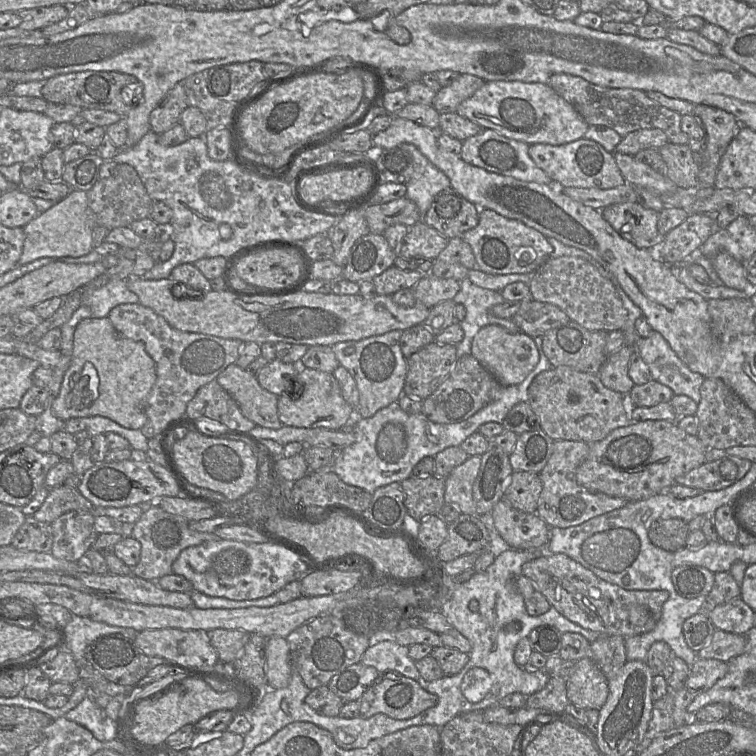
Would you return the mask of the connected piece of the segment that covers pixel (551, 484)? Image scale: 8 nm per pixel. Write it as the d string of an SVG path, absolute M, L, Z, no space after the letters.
M557 440L554 442L553 453L539 474L543 490L536 512L550 528L577 526L628 503L623 498L590 492L577 482L576 470L587 457L589 449L590 444L582 441Z

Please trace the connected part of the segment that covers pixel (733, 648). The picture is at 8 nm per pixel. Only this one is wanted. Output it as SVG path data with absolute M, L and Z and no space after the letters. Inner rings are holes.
M716 629L711 642L698 651L698 657L729 662L734 657L742 654L746 645L744 635Z

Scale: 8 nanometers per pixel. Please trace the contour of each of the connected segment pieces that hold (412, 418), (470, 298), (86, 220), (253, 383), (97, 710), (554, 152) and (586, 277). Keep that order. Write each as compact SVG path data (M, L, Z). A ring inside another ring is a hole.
M533 338L539 353L539 362L533 371L520 384L501 387L497 398L476 412L470 418L451 424L430 421L423 413L410 414L399 403L392 403L368 418L357 418L341 430L352 430L355 441L339 452L334 451L331 470L346 484L359 487L372 494L379 487L393 482L401 483L411 476L415 465L425 457L434 457L442 450L461 446L479 428L488 422L501 423L508 412L520 402L528 402L528 388L533 379L552 366L542 349L542 338Z
M465 278L460 282L460 290L453 301L462 304L466 309L466 317L460 322L463 330L469 328L471 323L478 323L485 326L505 326L511 333L520 332L512 319L498 318L492 314L495 305L505 302L500 292L478 287L469 278Z
M72 190L50 209L39 213L24 228L25 241L18 265L24 265L44 257L81 257L93 249L95 220L87 203L87 193Z
M235 363L227 366L215 379L236 401L242 414L256 426L280 429L278 396L263 389L254 374Z
M91 694L87 695L65 717L88 729L100 742L109 742L115 739L116 722L97 705Z
M585 137L561 144L536 143L529 146L529 155L558 187L610 189L625 183L614 153L607 152L596 141Z
M574 256L549 258L532 274L528 287L531 299L557 306L568 315L571 322L590 331L609 333L621 330L627 321L628 311L612 282L584 258Z

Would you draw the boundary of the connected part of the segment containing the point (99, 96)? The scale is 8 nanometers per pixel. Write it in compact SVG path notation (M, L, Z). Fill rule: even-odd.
M82 71L61 74L47 79L41 90L42 98L48 103L70 104L82 109L99 109L126 116L131 106L125 104L121 97L124 86L139 82L133 75L114 71Z

